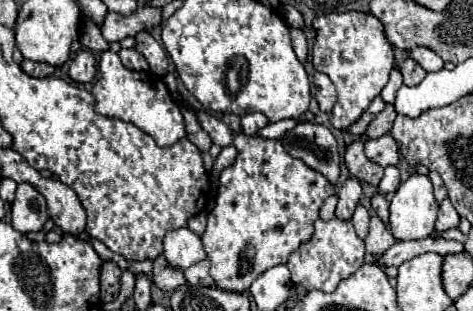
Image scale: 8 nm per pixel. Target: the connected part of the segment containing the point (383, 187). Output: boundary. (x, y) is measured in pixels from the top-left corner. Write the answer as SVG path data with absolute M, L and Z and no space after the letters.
M391 165L385 169L385 175L379 183L379 191L381 193L393 193L397 189L397 185L399 185L399 169Z

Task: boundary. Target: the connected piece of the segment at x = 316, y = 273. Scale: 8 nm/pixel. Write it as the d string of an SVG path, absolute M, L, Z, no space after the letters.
M331 219L331 221L315 221L315 233L311 241L303 243L287 261L287 269L291 271L291 281L303 285L307 291L321 289L325 293L335 291L337 283L353 275L361 265L365 257L365 243L355 235L355 229L351 227L351 221L343 219Z

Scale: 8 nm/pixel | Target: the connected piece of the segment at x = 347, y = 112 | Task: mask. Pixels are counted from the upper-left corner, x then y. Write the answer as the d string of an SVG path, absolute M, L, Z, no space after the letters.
M363 11L317 15L313 19L313 29L313 65L317 71L325 73L333 81L339 95L339 101L331 111L331 125L335 129L347 129L349 125L361 119L369 103L387 85L389 73L395 67L393 45L383 33L383 23L373 13Z

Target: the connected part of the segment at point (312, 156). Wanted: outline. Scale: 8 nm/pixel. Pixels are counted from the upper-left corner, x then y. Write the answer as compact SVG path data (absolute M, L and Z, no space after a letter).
M303 121L293 131L283 135L287 153L301 159L311 169L323 173L331 183L339 179L339 149L333 133L317 123Z

